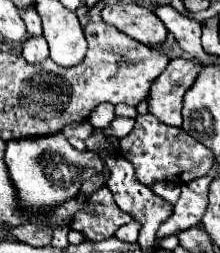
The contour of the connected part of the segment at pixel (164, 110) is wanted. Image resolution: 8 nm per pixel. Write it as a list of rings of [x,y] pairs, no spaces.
[[[172,59],[152,83],[148,111],[166,125],[182,127],[182,97],[192,87],[202,65],[196,59]]]

